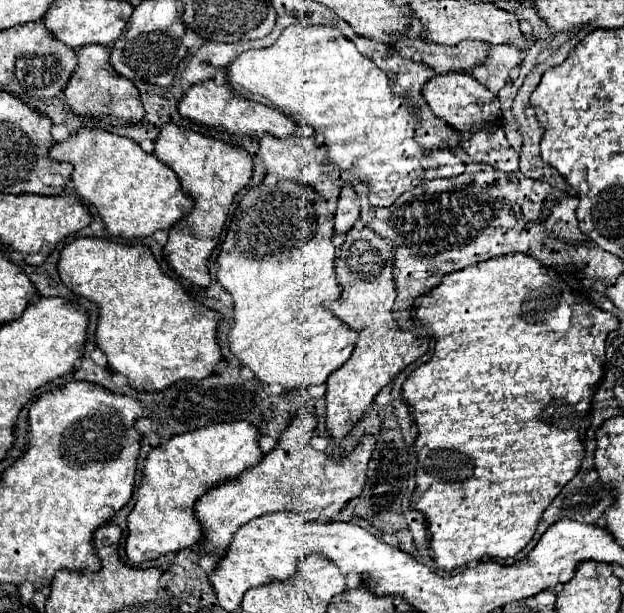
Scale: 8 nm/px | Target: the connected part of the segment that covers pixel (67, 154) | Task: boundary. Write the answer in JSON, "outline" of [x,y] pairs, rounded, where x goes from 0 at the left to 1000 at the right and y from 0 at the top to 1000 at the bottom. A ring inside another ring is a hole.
{"outline":[[[131,207],[103,232],[80,241],[80,258],[119,271],[115,297],[125,320],[157,339],[170,375],[186,388],[228,388],[272,372],[298,352],[311,330],[292,310],[282,284],[247,251],[231,248],[215,228],[159,207]]]}

